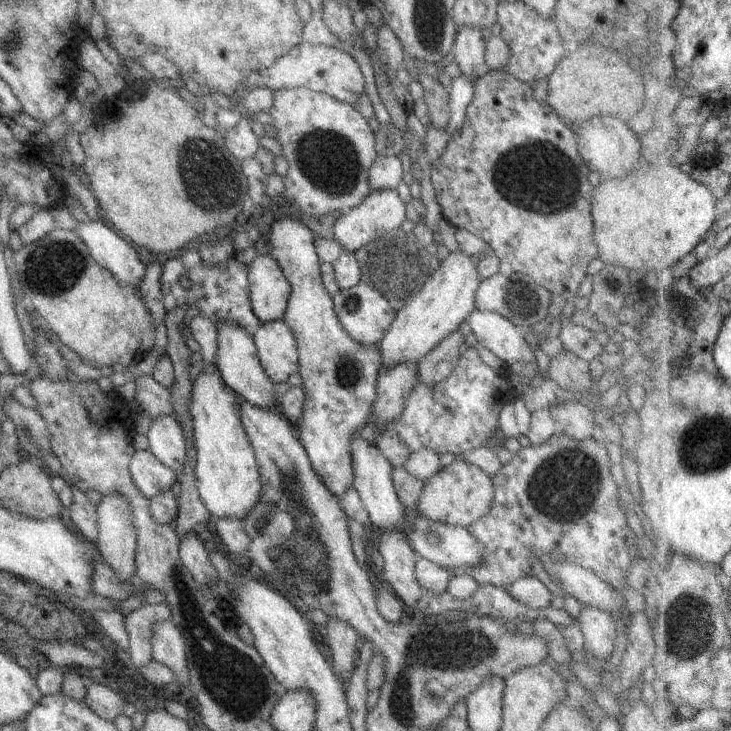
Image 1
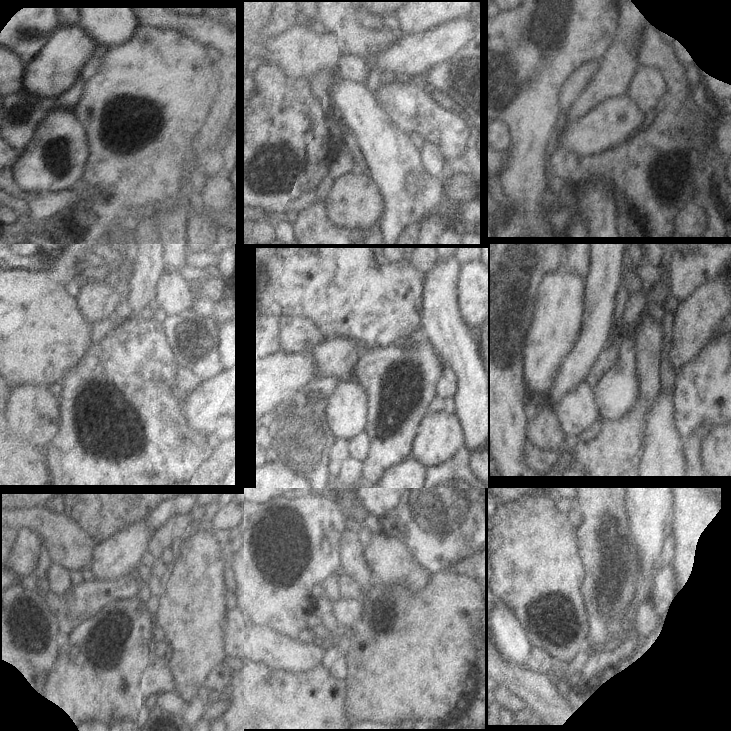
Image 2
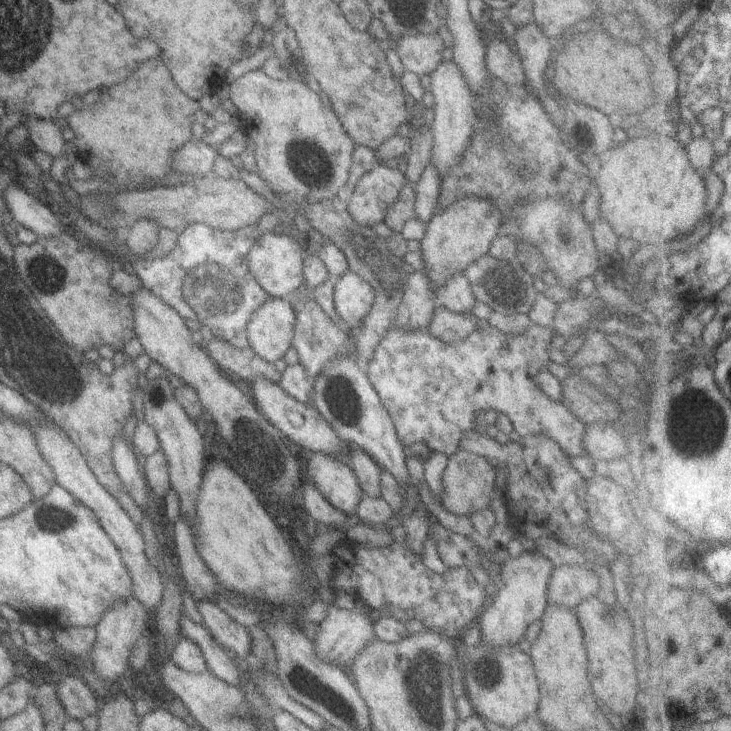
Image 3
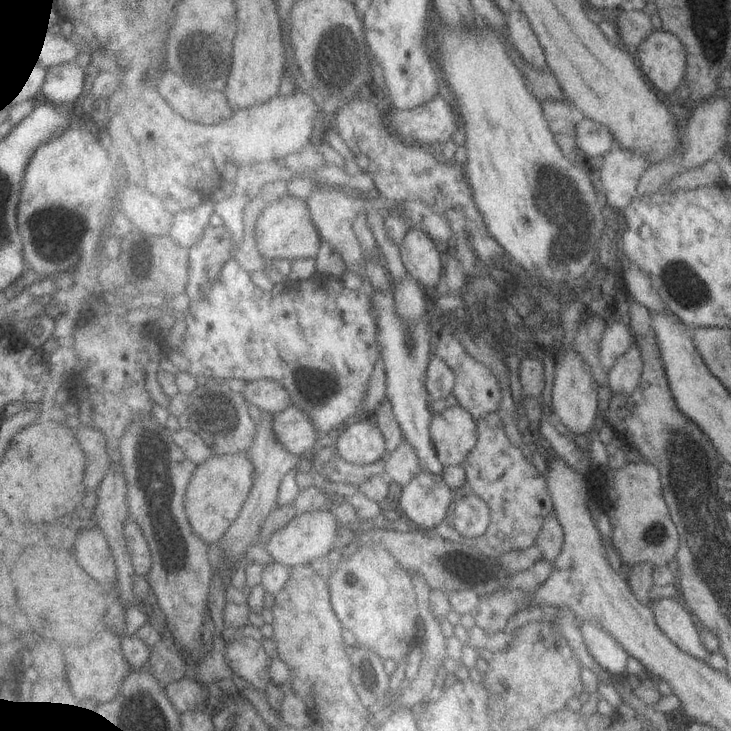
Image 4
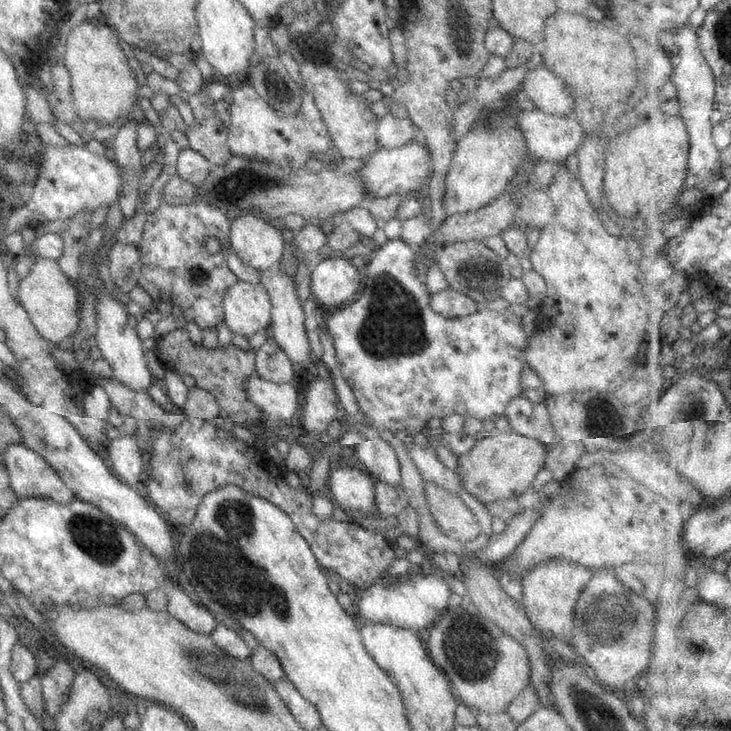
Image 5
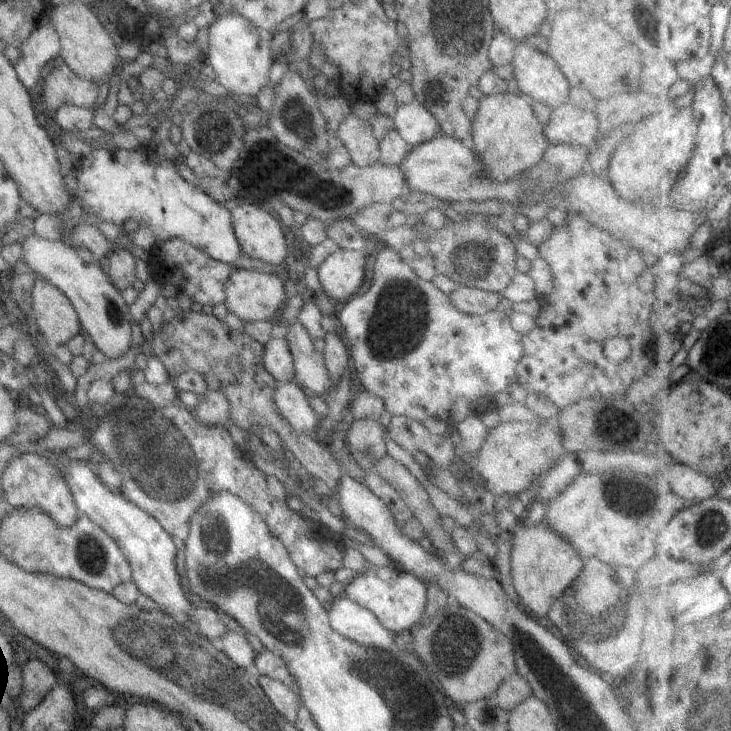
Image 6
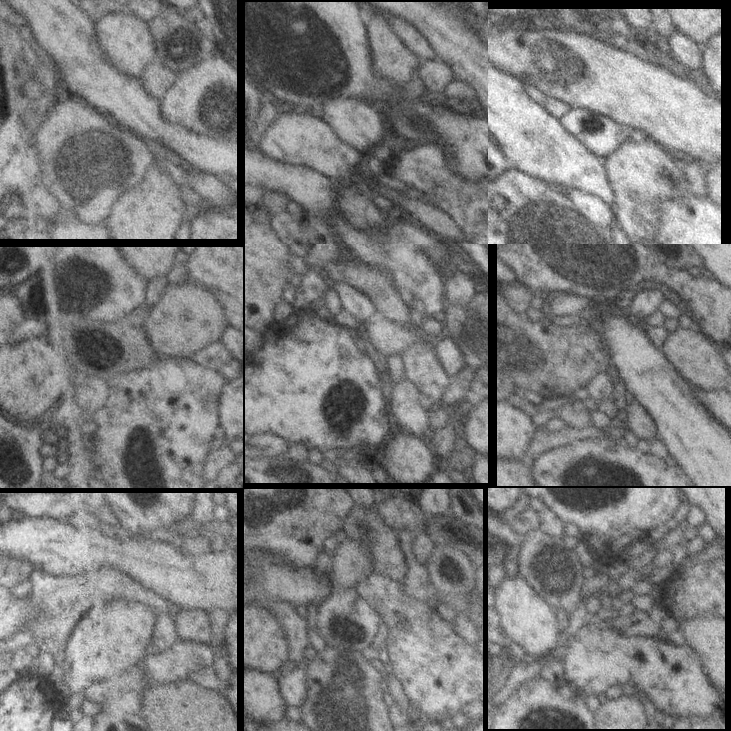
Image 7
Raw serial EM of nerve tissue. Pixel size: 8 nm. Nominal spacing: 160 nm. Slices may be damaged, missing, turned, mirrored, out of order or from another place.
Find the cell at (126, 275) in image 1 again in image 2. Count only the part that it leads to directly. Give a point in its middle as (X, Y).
(510, 637)

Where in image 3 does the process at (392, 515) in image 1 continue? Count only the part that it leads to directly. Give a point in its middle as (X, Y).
(300, 422)

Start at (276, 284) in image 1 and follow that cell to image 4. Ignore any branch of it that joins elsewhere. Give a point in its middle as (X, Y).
(426, 499)

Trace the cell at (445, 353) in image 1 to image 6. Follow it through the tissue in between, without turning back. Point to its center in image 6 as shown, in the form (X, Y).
(470, 301)

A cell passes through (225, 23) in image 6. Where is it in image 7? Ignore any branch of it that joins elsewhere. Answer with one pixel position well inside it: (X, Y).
(528, 619)

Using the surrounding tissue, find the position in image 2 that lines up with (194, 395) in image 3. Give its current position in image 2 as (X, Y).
(525, 425)

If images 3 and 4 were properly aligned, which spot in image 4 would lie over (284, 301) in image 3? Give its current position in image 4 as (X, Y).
(427, 449)

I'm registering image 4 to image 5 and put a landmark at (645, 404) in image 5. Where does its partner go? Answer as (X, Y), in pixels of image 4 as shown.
(96, 253)

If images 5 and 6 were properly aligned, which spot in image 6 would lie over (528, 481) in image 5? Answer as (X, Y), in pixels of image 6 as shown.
(518, 481)

